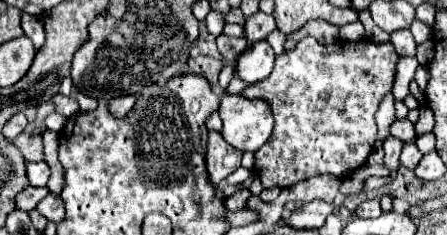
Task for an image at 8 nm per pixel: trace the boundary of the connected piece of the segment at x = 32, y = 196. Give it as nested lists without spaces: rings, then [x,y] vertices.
[[[28,186],[26,190],[22,190],[22,194],[16,198],[16,206],[20,208],[20,210],[26,210],[26,212],[30,212],[30,210],[34,210],[36,208],[36,204],[44,198],[44,196],[48,196],[50,194],[50,190],[44,186],[44,188],[34,188],[34,186]]]

